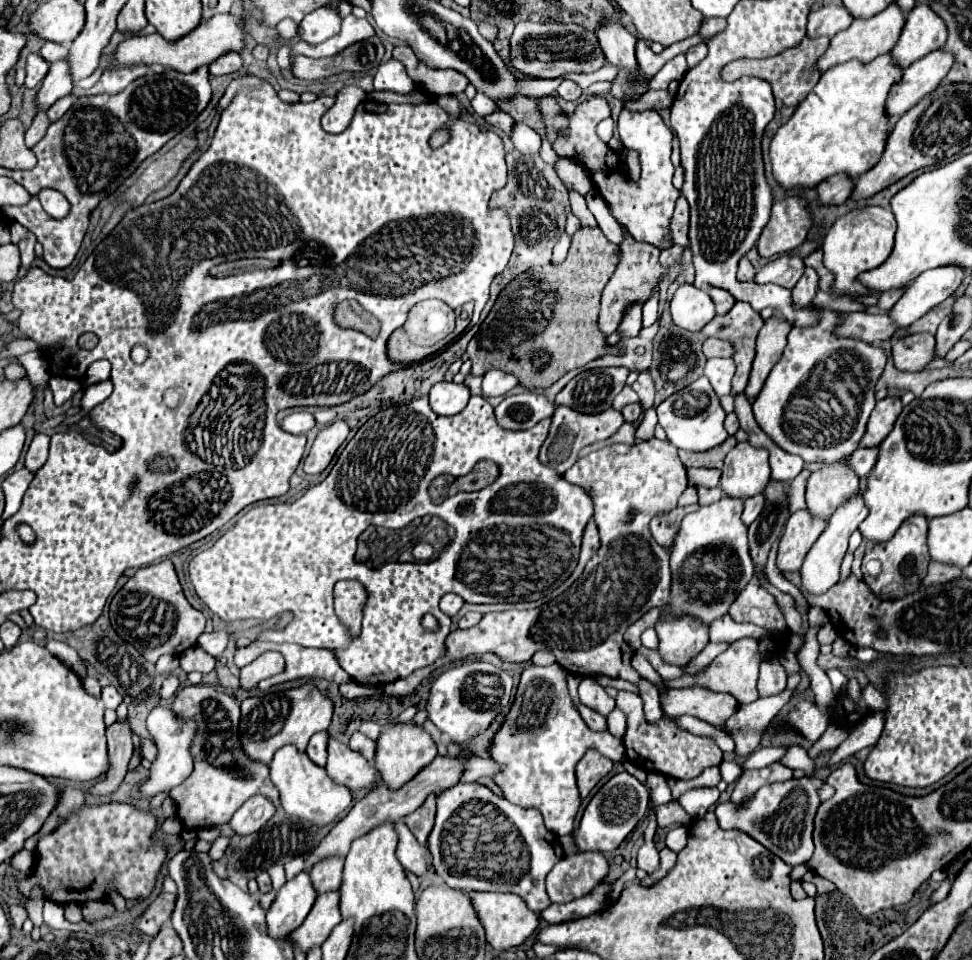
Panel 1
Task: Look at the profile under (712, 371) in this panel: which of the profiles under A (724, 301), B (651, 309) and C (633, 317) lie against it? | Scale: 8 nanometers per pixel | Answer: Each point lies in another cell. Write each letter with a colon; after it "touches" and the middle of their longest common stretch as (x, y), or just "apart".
A: apart
B: apart
C: apart

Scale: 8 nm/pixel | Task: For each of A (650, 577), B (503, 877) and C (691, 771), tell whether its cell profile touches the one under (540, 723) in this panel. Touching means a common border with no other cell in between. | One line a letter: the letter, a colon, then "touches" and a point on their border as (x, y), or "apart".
A: touches (561, 666)
B: touches (535, 809)
C: touches (624, 748)

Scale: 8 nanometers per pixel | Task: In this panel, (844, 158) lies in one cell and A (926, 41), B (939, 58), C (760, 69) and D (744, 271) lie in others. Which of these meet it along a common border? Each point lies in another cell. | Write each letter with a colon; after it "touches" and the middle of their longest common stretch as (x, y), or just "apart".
A: touches (893, 62)
B: touches (886, 99)
C: touches (808, 93)
D: apart

